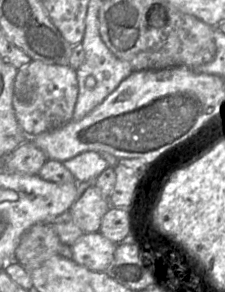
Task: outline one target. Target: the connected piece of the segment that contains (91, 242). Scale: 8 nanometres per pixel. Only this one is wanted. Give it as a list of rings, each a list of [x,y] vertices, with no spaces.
[[[100,232],[84,233],[71,245],[71,259],[89,270],[104,272],[114,258],[116,246]]]

